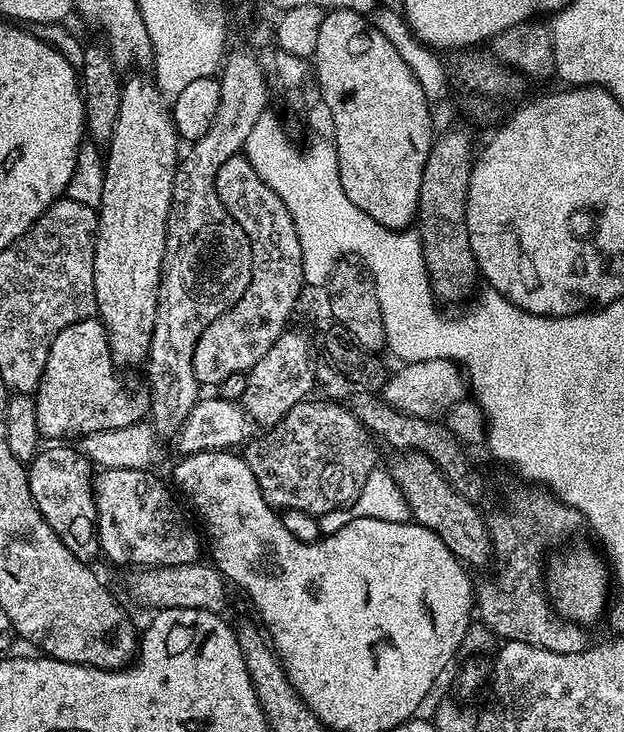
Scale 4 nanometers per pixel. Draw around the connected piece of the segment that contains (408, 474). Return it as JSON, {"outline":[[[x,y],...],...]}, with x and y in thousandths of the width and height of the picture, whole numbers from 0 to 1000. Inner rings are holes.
{"outline":[[[643,617],[633,624],[625,639],[631,658],[644,669],[654,687],[654,698],[665,714],[683,719],[683,724],[696,724],[715,746],[721,746],[726,757],[745,772],[758,777],[776,776],[790,769],[788,736],[782,730],[777,706],[758,684],[731,672],[731,667],[705,646],[702,637],[675,617]]]}

